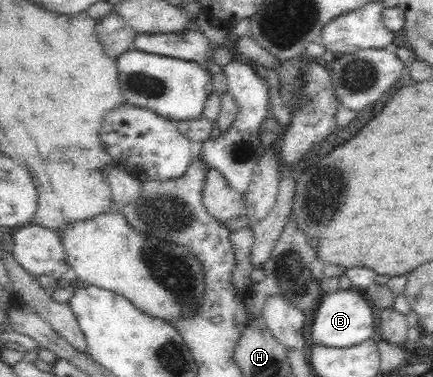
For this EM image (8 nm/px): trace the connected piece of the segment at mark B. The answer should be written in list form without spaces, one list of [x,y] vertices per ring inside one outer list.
[[[351,289],[326,294],[318,305],[317,312],[311,317],[310,340],[326,348],[349,348],[369,340],[374,333],[374,319],[377,311],[365,300],[359,291]]]

